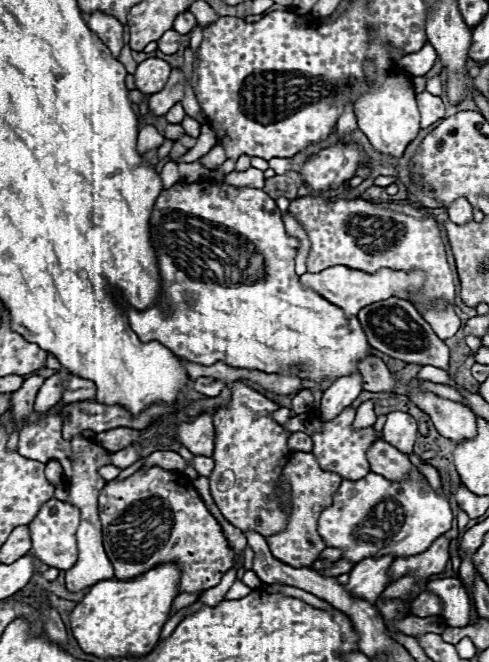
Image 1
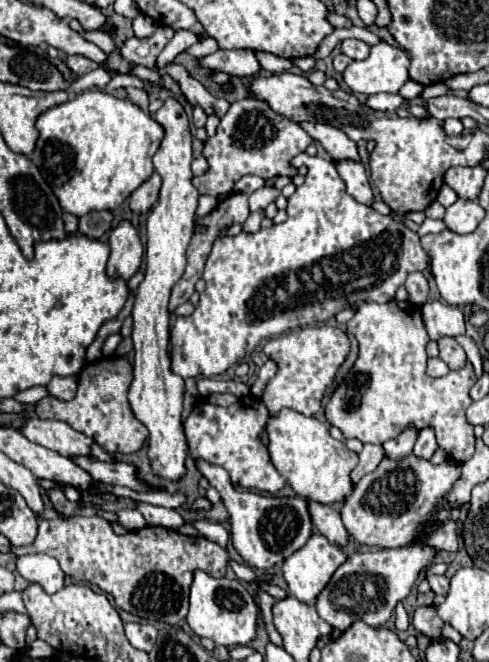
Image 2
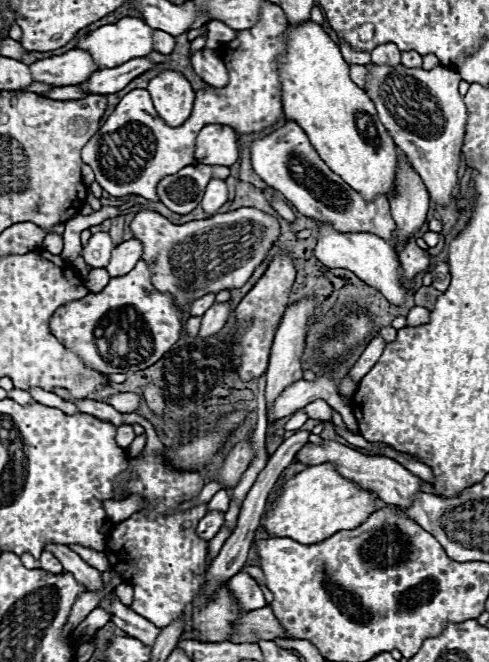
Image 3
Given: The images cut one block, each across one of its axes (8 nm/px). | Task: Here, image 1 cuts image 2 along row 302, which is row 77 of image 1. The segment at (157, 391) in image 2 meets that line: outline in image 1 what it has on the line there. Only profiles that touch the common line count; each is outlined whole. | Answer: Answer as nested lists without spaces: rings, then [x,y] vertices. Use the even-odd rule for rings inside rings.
[[[146,58],[144,62],[138,64],[134,78],[136,78],[136,88],[144,94],[154,94],[164,88],[168,76],[170,76],[170,64],[160,58]]]

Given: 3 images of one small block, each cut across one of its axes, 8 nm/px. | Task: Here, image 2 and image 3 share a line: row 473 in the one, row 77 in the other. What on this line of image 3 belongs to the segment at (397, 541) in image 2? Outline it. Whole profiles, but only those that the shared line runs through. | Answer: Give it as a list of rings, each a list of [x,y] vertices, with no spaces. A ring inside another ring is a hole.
[[[370,64],[368,68],[370,80],[366,92],[376,104],[380,122],[388,128],[396,146],[410,158],[410,164],[424,180],[432,202],[438,206],[452,204],[452,194],[458,184],[462,136],[468,120],[466,106],[458,92],[458,84],[462,80],[460,74],[444,66],[422,70]]]

